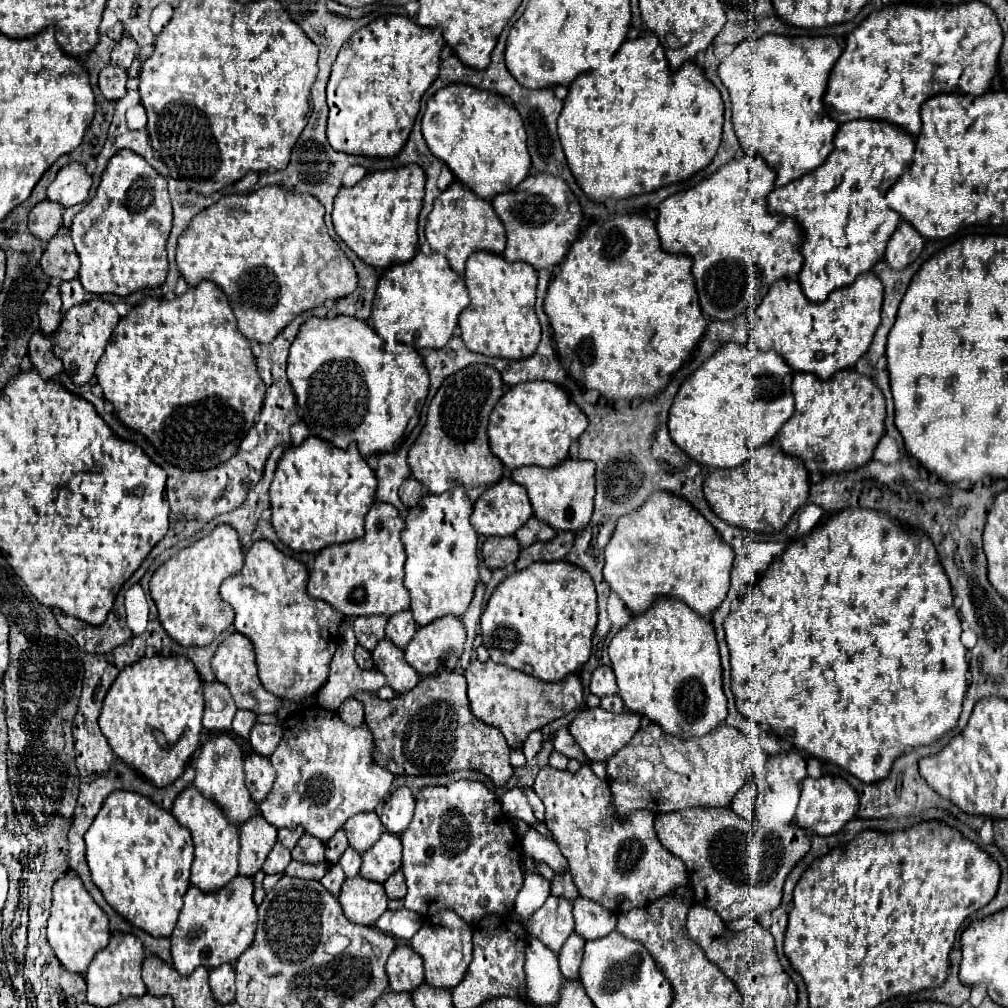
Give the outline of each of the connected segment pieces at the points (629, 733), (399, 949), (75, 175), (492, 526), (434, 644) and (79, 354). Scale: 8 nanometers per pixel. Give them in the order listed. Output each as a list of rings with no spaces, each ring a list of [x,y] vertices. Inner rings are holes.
[[[582,708],[574,722],[570,724],[570,732],[576,738],[576,742],[580,744],[580,748],[584,750],[588,760],[604,760],[610,758],[612,754],[616,754],[620,748],[624,748],[632,736],[636,734],[636,730],[640,728],[640,720],[642,716],[636,712],[622,712],[622,714],[614,714],[614,712],[606,712],[604,708]]]
[[[396,946],[386,962],[386,974],[394,992],[412,992],[424,982],[424,960],[410,946]]]
[[[72,162],[56,174],[56,178],[46,190],[46,198],[50,202],[58,202],[62,208],[70,208],[88,198],[90,186],[92,178],[88,176],[84,164]]]
[[[506,476],[480,494],[470,524],[482,536],[508,536],[524,526],[530,516],[532,506],[526,490]]]
[[[446,614],[426,626],[418,626],[414,640],[408,642],[404,654],[406,660],[416,672],[420,674],[438,674],[438,672],[454,672],[458,666],[460,656],[464,654],[464,644],[466,644],[466,628],[458,616]]]
[[[104,300],[84,302],[80,306],[70,308],[64,314],[60,328],[52,334],[52,342],[54,342],[54,354],[64,362],[64,370],[72,378],[74,384],[82,386],[92,378],[96,362],[104,354],[108,338],[114,332],[118,320],[120,320],[120,316],[114,310],[114,306],[110,302],[104,302]]]

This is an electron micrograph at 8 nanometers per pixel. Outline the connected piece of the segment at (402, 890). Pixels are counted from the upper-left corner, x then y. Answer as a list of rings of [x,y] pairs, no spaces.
[[[402,870],[394,872],[386,882],[384,888],[388,892],[388,898],[404,898],[406,896],[406,882],[404,882],[404,874]]]

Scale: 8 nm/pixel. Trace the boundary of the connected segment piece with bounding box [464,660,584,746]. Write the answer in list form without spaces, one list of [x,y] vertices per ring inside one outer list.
[[[472,660],[464,676],[468,680],[472,714],[490,726],[498,726],[510,746],[516,744],[516,734],[526,734],[528,724],[548,724],[580,708],[584,702],[584,684],[578,674],[570,674],[560,682],[542,682],[520,670],[494,664],[492,660]]]

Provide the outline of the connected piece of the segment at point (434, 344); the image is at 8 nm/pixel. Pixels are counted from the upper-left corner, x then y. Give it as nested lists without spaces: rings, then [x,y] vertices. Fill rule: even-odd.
[[[416,252],[410,262],[388,268],[380,278],[372,306],[372,324],[384,340],[394,338],[416,350],[442,348],[452,338],[458,316],[468,304],[464,278],[450,268],[448,260],[436,252]]]

